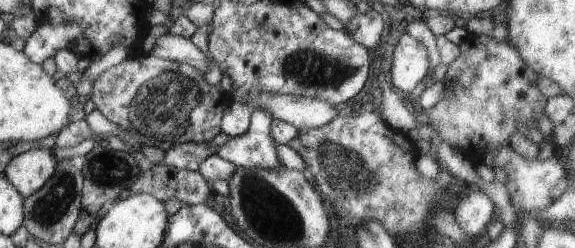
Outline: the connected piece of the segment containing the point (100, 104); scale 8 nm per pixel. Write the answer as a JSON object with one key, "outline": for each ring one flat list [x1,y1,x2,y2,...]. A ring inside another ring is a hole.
{"outline":[[146,52,136,56,128,56,119,65,104,71,96,79,92,90,92,99,96,110,118,127,127,130,132,136,139,136,143,145,168,150,175,144,187,142,208,142,221,133,220,106,223,92,219,86,209,85,203,74,189,64,175,63,158,58]]}

